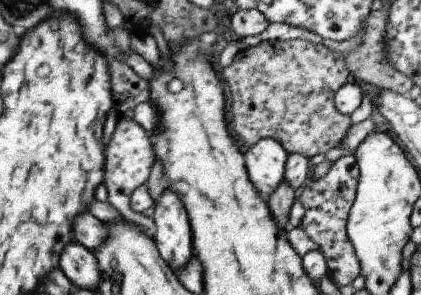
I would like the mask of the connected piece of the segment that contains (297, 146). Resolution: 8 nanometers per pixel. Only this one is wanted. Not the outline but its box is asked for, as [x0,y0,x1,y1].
[222,40,352,158]

